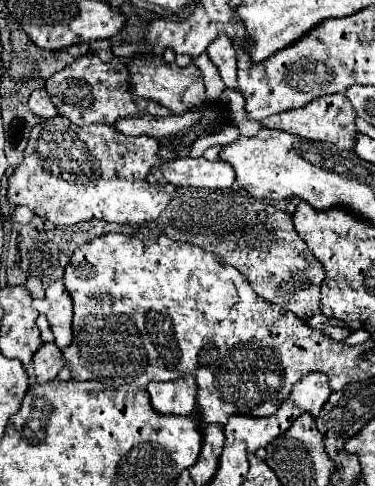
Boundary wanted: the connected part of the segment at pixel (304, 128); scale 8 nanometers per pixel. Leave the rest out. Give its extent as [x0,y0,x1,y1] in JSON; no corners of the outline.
[261,93,357,149]

